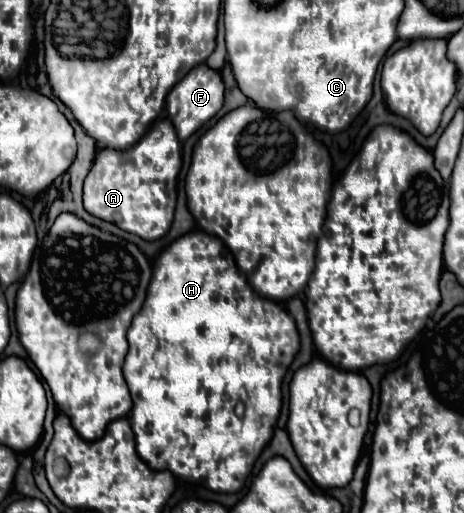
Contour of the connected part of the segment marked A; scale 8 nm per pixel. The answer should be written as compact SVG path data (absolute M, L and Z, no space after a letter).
M158 120L152 130L128 150L100 150L84 182L84 208L144 240L164 236L176 208L176 178L180 172L180 142L170 120Z

